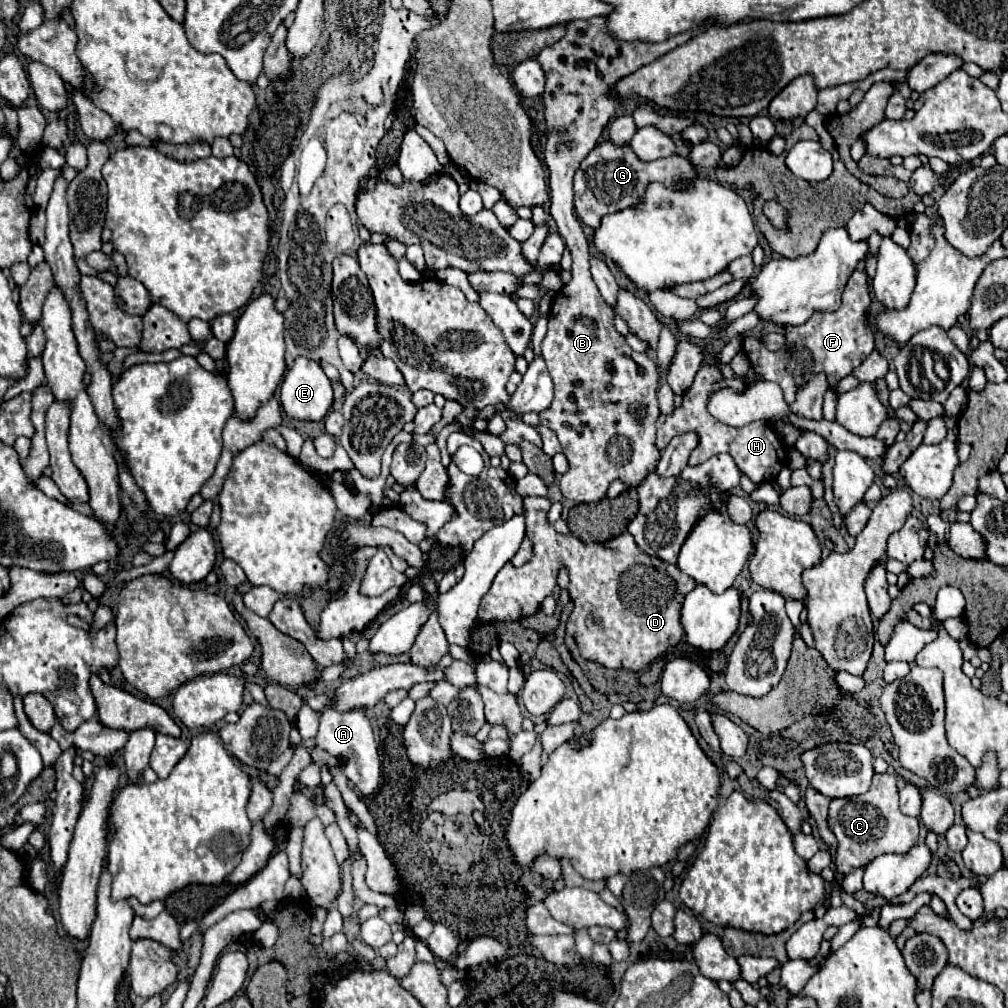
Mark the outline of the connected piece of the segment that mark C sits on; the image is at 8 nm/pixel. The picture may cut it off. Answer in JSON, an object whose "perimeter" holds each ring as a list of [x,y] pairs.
{"perimeter":[[[876,773],[868,793],[830,801],[830,829],[838,839],[834,857],[836,871],[848,875],[882,853],[906,853],[918,841],[918,823],[916,817],[908,817],[898,809],[896,777],[890,773]]]}

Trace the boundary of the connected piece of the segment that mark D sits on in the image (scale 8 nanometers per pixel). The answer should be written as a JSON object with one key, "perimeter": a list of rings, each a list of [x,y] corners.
{"perimeter":[[[546,499],[546,507],[524,507],[525,533],[532,539],[534,557],[512,571],[507,571],[507,566],[498,571],[492,587],[482,597],[478,619],[514,621],[536,613],[544,597],[552,594],[558,569],[566,565],[570,579],[568,592],[574,601],[566,633],[574,635],[580,655],[612,669],[646,671],[656,657],[684,639],[680,623],[682,603],[696,587],[696,581],[680,571],[678,565],[646,555],[628,531],[606,543],[590,545],[572,535],[560,535],[546,521],[550,505]]]}

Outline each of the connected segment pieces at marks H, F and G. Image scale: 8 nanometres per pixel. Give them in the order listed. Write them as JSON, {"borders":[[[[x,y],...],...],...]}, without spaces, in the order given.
{"borders":[[[[710,363],[710,365],[701,367],[700,371],[696,373],[696,379],[694,379],[692,387],[684,393],[682,405],[674,407],[674,411],[670,415],[660,415],[658,417],[658,439],[656,439],[656,445],[658,445],[658,449],[664,449],[676,433],[696,429],[698,431],[698,447],[690,455],[688,465],[692,465],[692,467],[694,465],[702,465],[704,461],[708,461],[710,457],[714,457],[718,453],[730,453],[734,463],[738,465],[738,469],[744,475],[748,475],[754,483],[758,483],[758,481],[774,481],[778,477],[778,473],[782,471],[782,467],[788,463],[786,447],[782,445],[782,441],[776,435],[774,427],[768,421],[754,421],[754,423],[750,423],[746,427],[730,427],[730,425],[724,425],[720,421],[716,421],[706,411],[708,393],[712,393],[712,391],[722,387],[732,387],[737,391],[742,391],[746,386],[737,379],[723,378],[720,367],[720,363]]],[[[856,269],[846,283],[842,307],[838,311],[814,313],[806,323],[796,327],[786,325],[784,327],[786,345],[780,351],[770,351],[760,337],[748,335],[744,337],[744,353],[748,355],[752,369],[760,373],[762,379],[774,381],[782,387],[786,403],[792,403],[796,399],[796,393],[818,373],[824,373],[828,385],[834,389],[838,381],[850,375],[856,367],[860,367],[860,363],[874,349],[874,333],[864,317],[868,305],[870,305],[868,277],[862,269]]],[[[604,139],[588,153],[574,175],[574,209],[586,227],[598,229],[604,215],[636,207],[650,183],[656,181],[668,189],[688,189],[696,175],[696,167],[686,157],[670,155],[656,161],[642,161],[632,151],[630,143],[614,145],[610,139]]]]}

